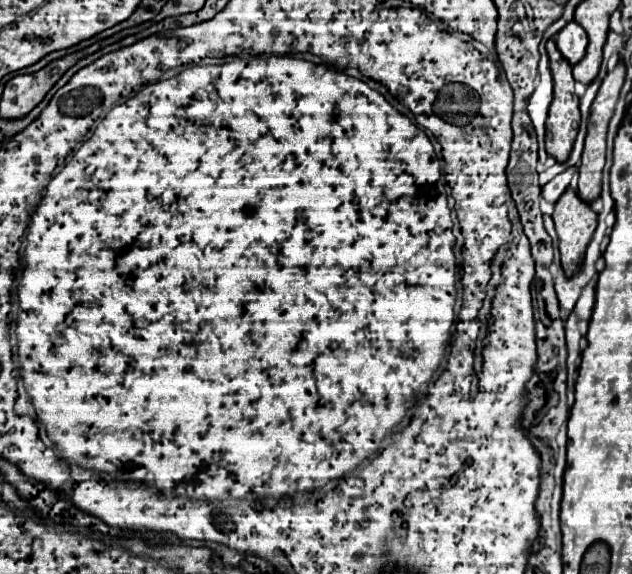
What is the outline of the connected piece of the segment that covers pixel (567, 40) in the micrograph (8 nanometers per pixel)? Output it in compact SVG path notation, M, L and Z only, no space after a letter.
M571 21L559 35L557 35L557 49L569 61L569 65L577 65L587 49L587 33L581 25Z

